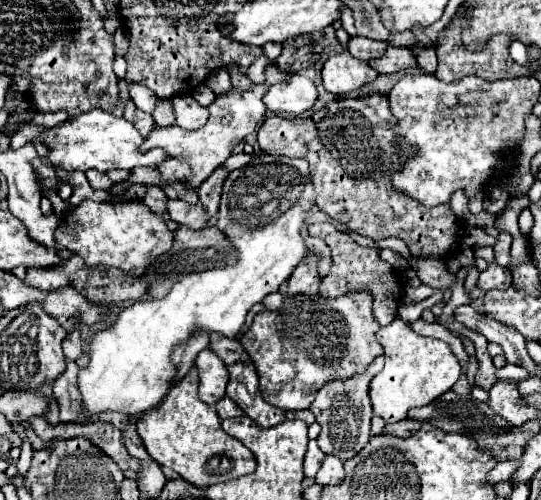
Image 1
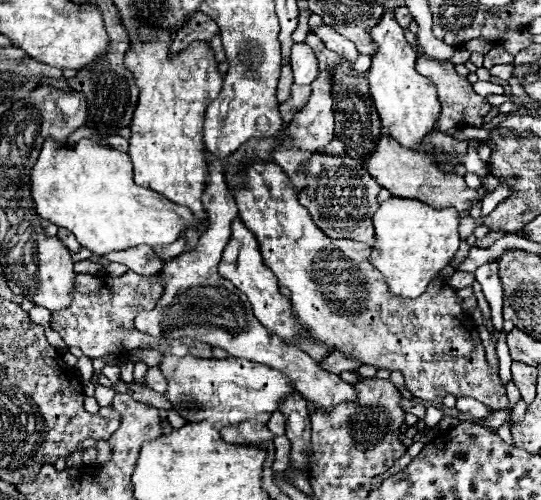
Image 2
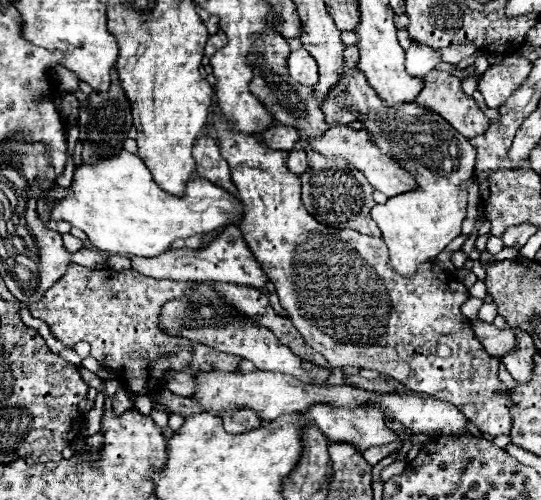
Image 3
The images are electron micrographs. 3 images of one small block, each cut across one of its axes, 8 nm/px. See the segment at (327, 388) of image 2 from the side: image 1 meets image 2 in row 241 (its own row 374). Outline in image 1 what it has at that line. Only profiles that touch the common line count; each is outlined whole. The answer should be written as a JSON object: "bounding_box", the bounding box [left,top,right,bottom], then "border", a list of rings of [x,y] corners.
{"bounding_box":[194,348,228,404],"border":[[[206,348],[198,354],[198,360],[194,362],[194,366],[198,368],[198,376],[200,376],[200,398],[202,398],[202,402],[216,404],[222,396],[226,396],[228,366],[210,348]]]}

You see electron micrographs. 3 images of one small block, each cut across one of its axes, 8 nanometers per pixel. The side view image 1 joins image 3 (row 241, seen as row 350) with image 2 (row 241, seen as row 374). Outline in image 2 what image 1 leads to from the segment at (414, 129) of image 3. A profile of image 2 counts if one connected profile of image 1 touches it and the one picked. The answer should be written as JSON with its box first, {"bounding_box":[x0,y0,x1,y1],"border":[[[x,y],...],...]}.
{"bounding_box":[370,198,458,298],"border":[[[396,198],[382,202],[372,222],[376,230],[376,246],[372,246],[370,264],[382,272],[388,290],[398,298],[418,298],[428,284],[454,258],[458,236],[458,210],[436,210],[428,204],[410,198]]]}

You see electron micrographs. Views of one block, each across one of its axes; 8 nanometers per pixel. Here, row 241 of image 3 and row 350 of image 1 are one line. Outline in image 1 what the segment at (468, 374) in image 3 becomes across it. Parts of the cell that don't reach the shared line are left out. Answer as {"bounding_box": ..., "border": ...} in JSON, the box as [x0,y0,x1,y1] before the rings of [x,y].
{"bounding_box":[240,292,382,410],"border":[[[348,292],[338,298],[294,296],[286,298],[280,312],[260,312],[240,342],[256,366],[262,398],[282,410],[302,410],[310,406],[314,392],[326,380],[344,380],[346,376],[364,372],[382,354],[382,346],[374,338],[378,328],[380,324],[372,316],[372,296],[368,292]]]}

